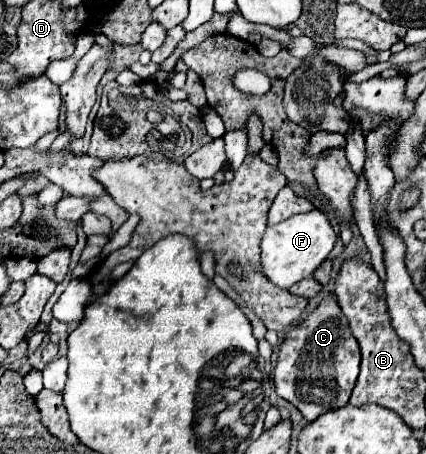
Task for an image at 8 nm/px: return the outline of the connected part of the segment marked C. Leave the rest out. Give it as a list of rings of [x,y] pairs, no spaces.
[[[327,295],[297,327],[285,333],[273,371],[275,393],[293,403],[307,421],[345,407],[359,375],[359,343],[349,331],[347,319],[335,295]]]

